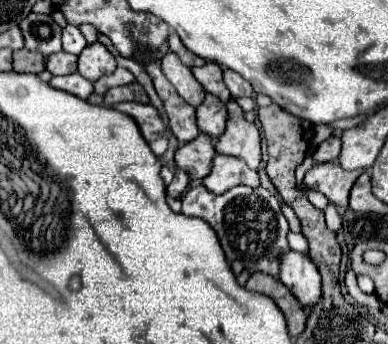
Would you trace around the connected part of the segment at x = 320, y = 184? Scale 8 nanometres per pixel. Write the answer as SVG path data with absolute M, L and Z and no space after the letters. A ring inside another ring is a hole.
M337 161L315 163L305 173L305 183L307 183L309 189L321 191L337 207L347 207L347 203L349 203L349 191L353 187L355 179L363 171L367 171L367 169L359 169L359 171L341 169L341 165Z

